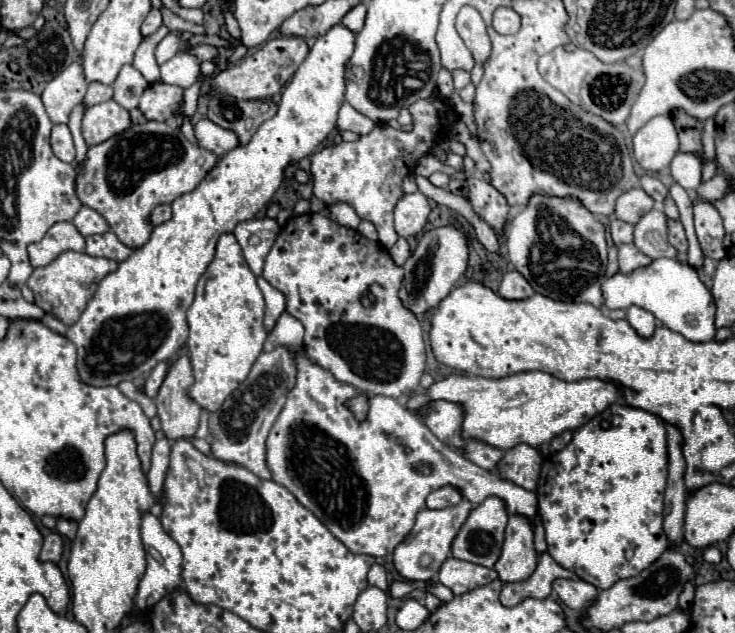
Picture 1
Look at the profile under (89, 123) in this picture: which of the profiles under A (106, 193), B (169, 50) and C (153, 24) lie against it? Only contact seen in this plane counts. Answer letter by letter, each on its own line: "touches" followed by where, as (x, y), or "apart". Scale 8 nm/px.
A: touches (111, 136)
B: apart
C: apart

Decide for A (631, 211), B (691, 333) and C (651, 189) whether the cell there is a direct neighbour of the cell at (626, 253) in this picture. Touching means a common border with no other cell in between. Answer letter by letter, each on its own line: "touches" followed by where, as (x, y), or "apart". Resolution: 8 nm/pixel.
A: apart
B: touches (635, 268)
C: apart

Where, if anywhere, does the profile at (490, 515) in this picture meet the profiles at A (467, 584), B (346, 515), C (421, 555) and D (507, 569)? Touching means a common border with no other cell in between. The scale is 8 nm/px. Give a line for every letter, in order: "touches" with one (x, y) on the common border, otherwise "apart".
A: touches (471, 561)
B: touches (497, 497)
C: touches (458, 529)
D: touches (503, 540)

